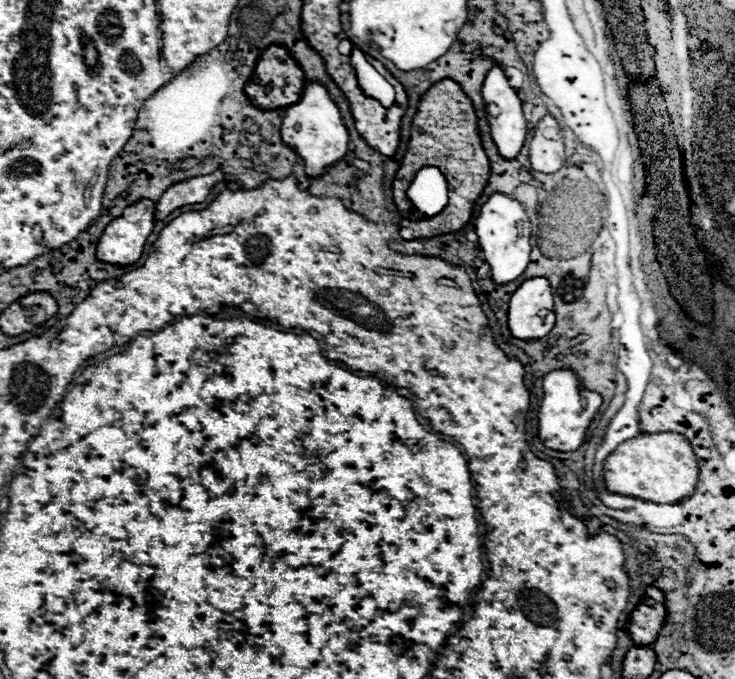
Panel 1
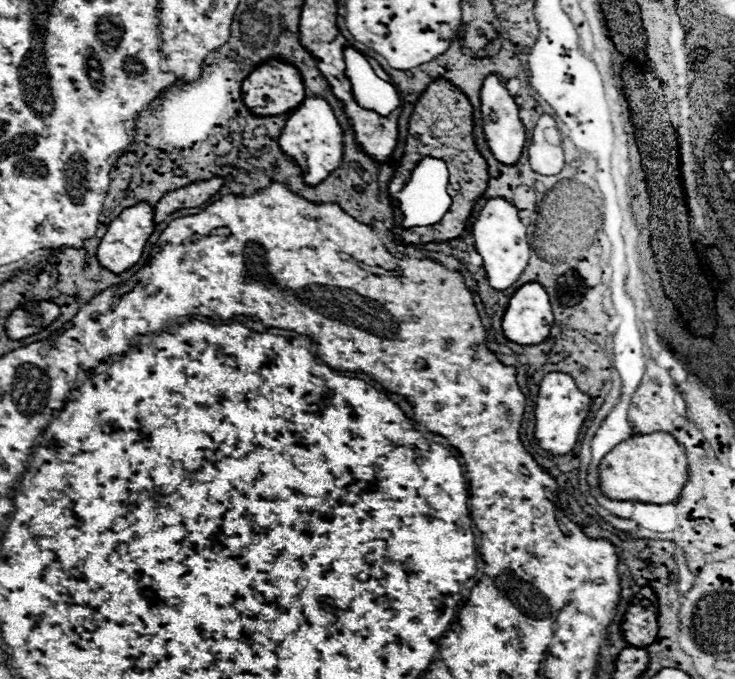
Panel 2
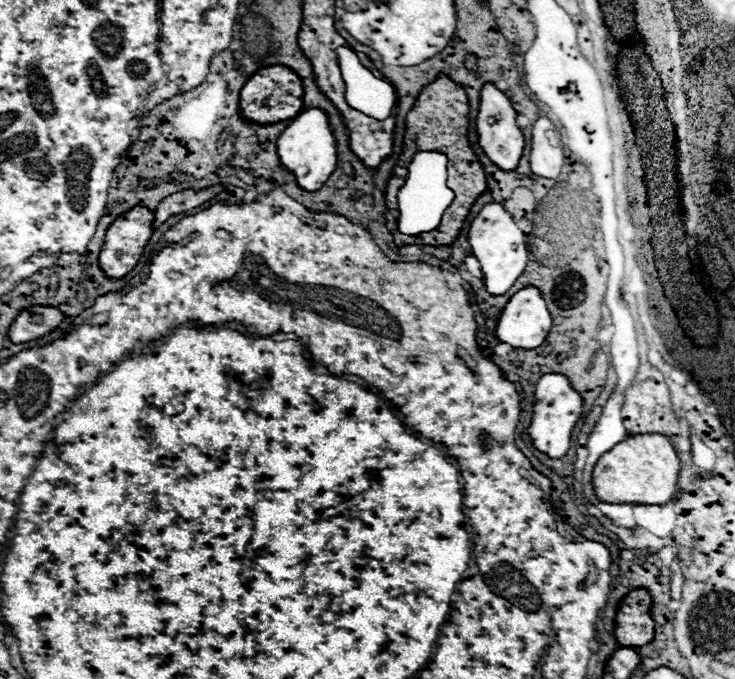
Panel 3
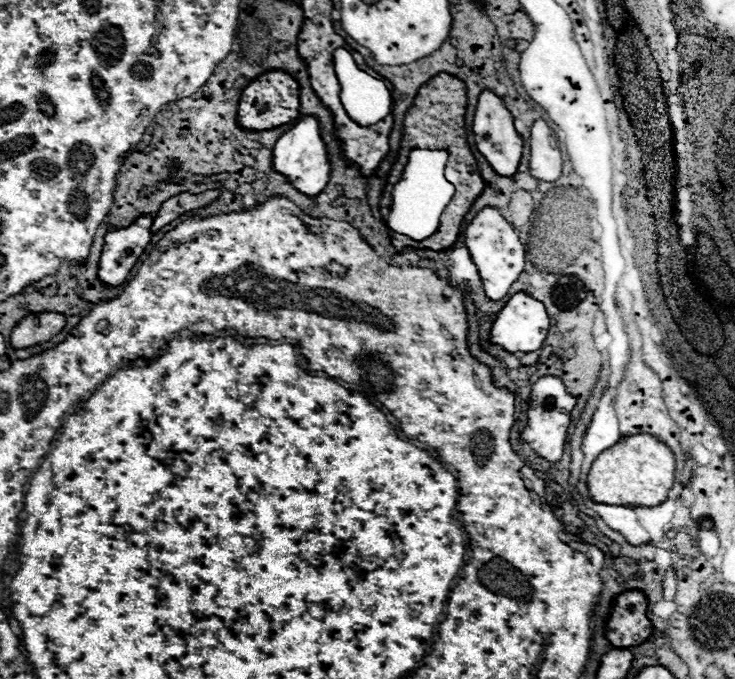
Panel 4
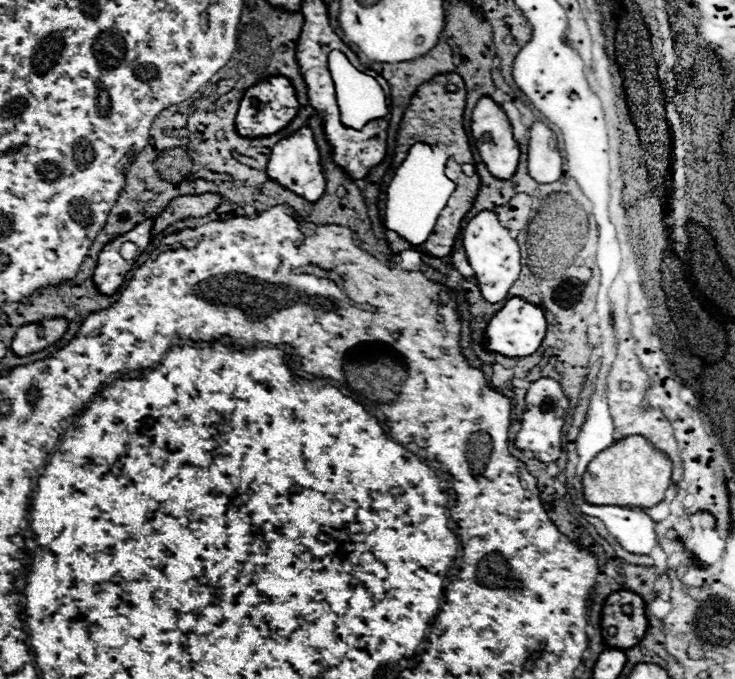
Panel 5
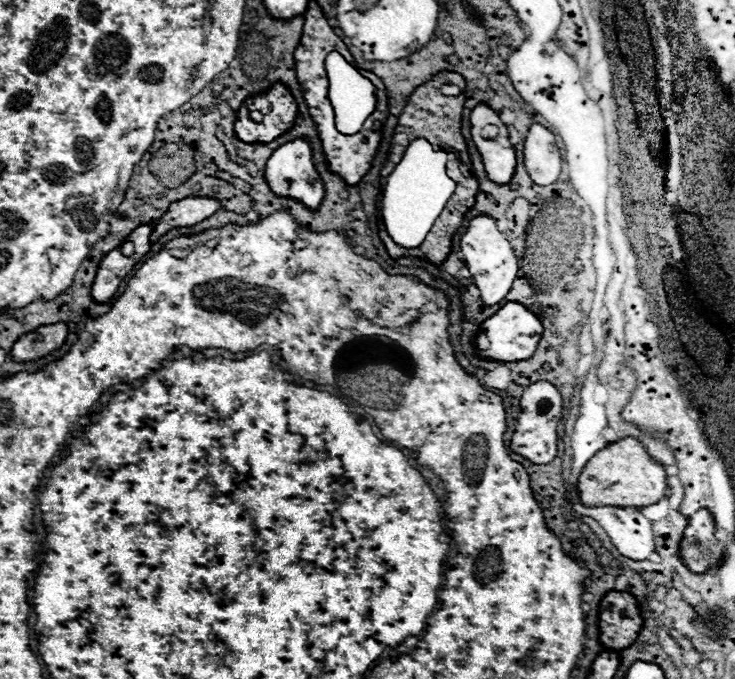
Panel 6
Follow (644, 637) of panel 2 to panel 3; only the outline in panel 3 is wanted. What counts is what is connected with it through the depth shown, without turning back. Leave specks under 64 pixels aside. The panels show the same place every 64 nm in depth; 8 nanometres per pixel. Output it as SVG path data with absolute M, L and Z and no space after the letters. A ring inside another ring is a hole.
M638 588L632 590L616 616L616 638L624 646L642 646L648 644L654 638L654 626L652 620L652 596L648 590Z

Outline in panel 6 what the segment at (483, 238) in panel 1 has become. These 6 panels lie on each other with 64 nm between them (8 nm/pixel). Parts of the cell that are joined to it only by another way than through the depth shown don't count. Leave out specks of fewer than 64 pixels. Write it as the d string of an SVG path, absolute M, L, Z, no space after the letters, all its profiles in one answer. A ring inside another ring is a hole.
M480 214L476 216L470 224L468 224L468 230L464 232L462 240L460 240L460 250L462 250L462 258L466 260L466 266L468 270L472 272L472 278L474 278L474 284L478 286L480 290L480 296L482 296L482 302L486 306L492 306L492 304L498 304L512 288L512 282L516 280L516 274L518 274L518 260L516 260L516 254L510 246L510 242L504 238L504 234L498 230L496 226L496 220L492 216L486 216L486 214Z

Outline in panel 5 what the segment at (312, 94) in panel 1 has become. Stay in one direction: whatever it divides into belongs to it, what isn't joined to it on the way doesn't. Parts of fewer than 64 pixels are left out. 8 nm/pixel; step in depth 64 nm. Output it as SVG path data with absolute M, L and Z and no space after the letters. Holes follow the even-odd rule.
M302 126L300 130L296 130L294 134L290 134L284 140L280 140L272 148L272 156L270 156L270 162L268 162L268 174L270 174L272 180L280 182L284 188L296 192L298 196L306 198L308 202L316 202L324 194L326 178L324 178L322 158L320 158L320 150L316 146L312 128Z

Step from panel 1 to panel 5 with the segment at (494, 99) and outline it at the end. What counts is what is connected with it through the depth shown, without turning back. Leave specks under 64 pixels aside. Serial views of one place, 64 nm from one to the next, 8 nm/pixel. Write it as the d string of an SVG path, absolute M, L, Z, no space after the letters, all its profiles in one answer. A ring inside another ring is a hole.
M482 96L472 112L472 136L476 138L476 150L482 156L484 164L488 166L488 170L500 178L500 180L508 180L514 176L516 168L518 168L518 160L520 160L520 146L514 140L512 134L512 124L506 116L506 112L490 98L490 96Z

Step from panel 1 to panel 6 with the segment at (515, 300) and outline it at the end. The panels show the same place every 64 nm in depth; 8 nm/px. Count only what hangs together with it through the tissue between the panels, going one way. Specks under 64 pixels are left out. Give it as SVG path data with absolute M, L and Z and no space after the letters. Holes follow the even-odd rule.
M508 302L506 306L502 306L494 316L490 316L482 324L482 334L488 336L490 348L478 352L478 356L492 358L492 360L502 360L502 362L528 360L534 354L534 350L538 348L542 332L544 332L544 326L542 326L540 318L534 312L530 312L528 308L524 308L518 302Z

